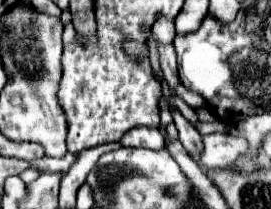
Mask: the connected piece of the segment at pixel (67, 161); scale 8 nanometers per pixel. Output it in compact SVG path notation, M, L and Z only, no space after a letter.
M65 154L63 158L49 158L49 156L43 156L43 158L37 158L37 160L29 160L29 166L39 170L41 174L43 172L49 172L49 174L55 174L55 172L61 172L65 174L77 160L77 154Z

